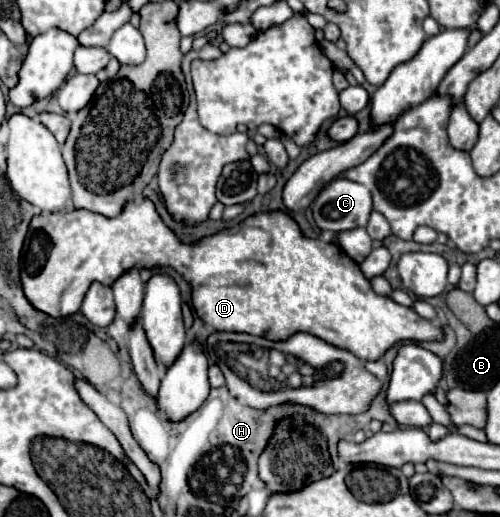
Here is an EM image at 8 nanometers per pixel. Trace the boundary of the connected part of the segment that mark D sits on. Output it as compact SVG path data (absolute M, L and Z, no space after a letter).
M142 198L142 202L126 202L126 208L122 208L122 212L114 218L88 210L62 212L62 220L50 220L50 230L52 232L48 234L40 226L34 232L28 232L22 250L22 284L26 298L38 310L56 318L76 314L92 282L98 280L104 286L112 286L132 268L152 270L160 266L180 272L180 276L192 286L194 312L214 330L248 332L270 340L284 340L302 330L332 346L352 352L360 360L378 360L392 344L400 340L442 340L442 330L436 324L424 320L412 308L396 304L392 298L378 296L364 278L360 266L346 256L338 244L306 238L296 220L286 212L252 214L238 226L204 236L194 244L184 244L176 232L162 222L150 198Z

